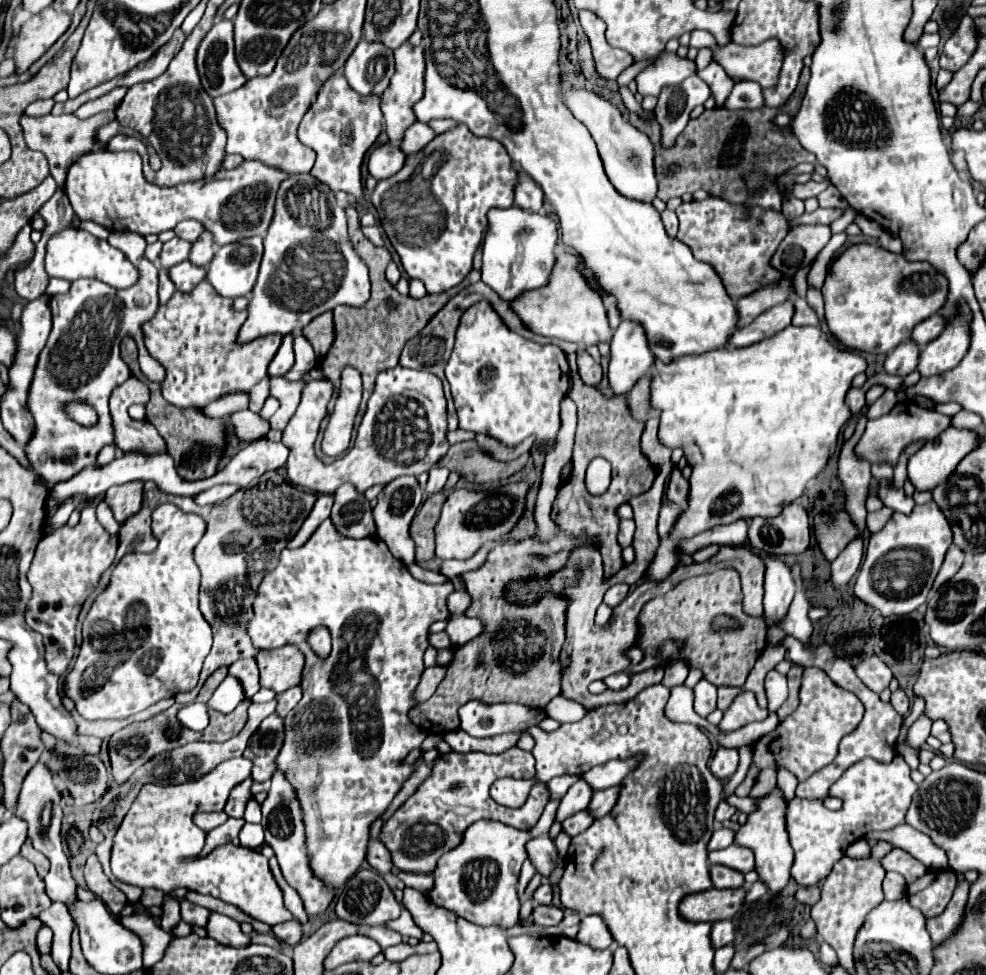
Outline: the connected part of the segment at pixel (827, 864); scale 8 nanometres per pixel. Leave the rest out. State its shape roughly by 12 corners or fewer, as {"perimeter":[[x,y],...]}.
{"perimeter":[[865,757],[821,799],[795,797],[791,877],[813,887],[851,843],[901,825],[917,785]]}

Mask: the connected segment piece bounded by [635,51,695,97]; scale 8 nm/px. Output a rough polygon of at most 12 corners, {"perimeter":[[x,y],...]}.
{"perimeter":[[661,53],[637,77],[637,91],[657,97],[695,73],[695,63]]}

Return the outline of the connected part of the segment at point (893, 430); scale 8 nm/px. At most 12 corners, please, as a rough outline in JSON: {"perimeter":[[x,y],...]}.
{"perimeter":[[913,401],[867,421],[861,459],[895,465],[917,439],[935,439],[951,419]]}

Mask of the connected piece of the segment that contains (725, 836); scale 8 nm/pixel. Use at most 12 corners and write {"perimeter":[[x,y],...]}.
{"perimeter":[[721,827],[713,833],[707,849],[725,849],[733,843],[735,831]]}

